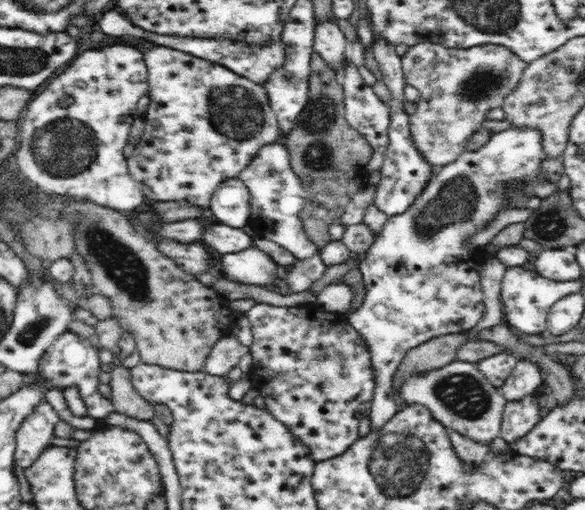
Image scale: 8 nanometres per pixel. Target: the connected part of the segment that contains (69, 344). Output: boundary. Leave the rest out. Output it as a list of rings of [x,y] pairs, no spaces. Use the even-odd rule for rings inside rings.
[[[77,331],[62,333],[46,349],[42,359],[38,361],[37,373],[40,377],[45,377],[46,381],[50,381],[51,386],[55,386],[59,390],[68,388],[79,389],[79,396],[81,396],[85,406],[87,406],[88,417],[96,420],[103,419],[109,413],[114,412],[113,403],[99,393],[99,375],[103,371],[101,370],[101,360],[99,360],[97,352],[98,350],[93,348],[88,340],[81,337]]]

